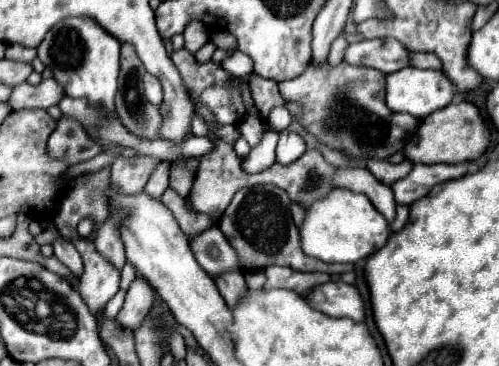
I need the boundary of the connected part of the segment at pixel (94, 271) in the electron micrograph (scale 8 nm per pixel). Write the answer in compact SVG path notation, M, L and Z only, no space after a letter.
M78 238L74 240L74 246L84 262L78 294L82 296L90 312L98 316L106 308L108 300L112 300L112 296L120 290L120 270L116 270L104 256L100 256L92 242Z

